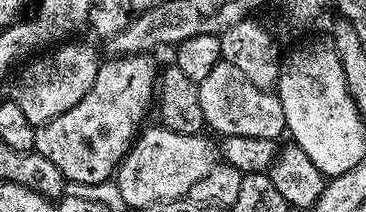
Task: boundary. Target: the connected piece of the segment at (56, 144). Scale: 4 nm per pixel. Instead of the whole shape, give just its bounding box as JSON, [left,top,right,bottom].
[34,55,156,185]

